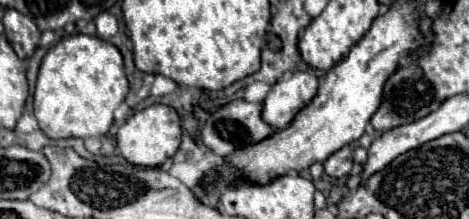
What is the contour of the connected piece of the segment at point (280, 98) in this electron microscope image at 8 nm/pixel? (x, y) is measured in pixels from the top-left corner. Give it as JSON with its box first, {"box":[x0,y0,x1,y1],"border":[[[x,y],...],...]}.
{"box":[262,71,318,129],"border":[[[296,71],[290,79],[276,81],[264,99],[262,119],[274,129],[286,129],[296,113],[314,99],[316,91],[318,77],[308,71]]]}

